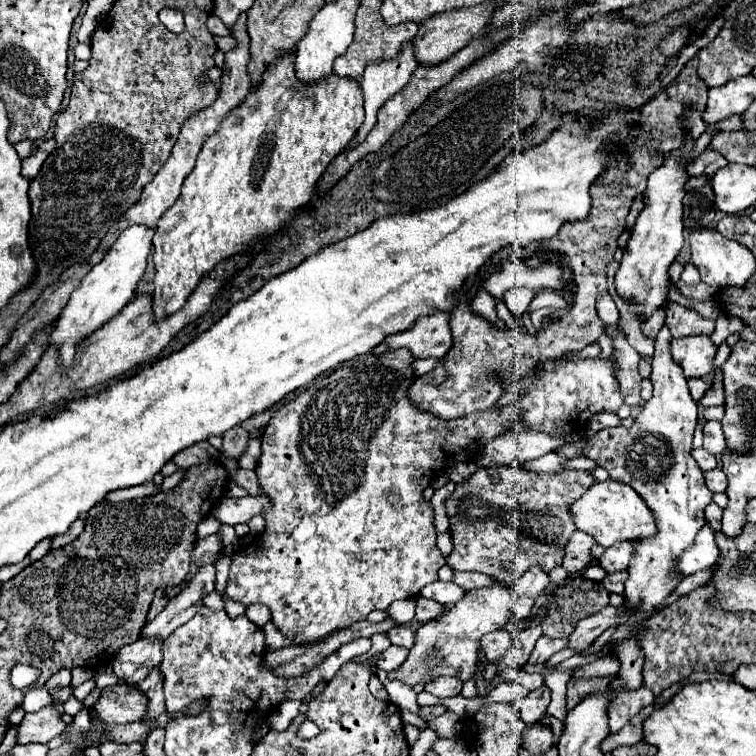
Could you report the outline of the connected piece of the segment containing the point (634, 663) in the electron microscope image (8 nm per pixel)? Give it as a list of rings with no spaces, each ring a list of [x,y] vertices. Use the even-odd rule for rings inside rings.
[[[631,637],[619,645],[613,647],[617,659],[621,661],[621,669],[619,669],[619,677],[611,683],[611,687],[621,689],[621,687],[627,687],[627,689],[637,689],[643,685],[643,677],[641,677],[641,669],[643,669],[643,655],[641,655],[641,649],[637,645],[637,637]]]

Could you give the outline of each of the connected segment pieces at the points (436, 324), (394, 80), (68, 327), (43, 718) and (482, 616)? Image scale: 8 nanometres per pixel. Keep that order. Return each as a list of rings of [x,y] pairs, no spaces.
[[[433,311],[431,315],[417,319],[411,329],[389,335],[385,343],[391,349],[407,347],[419,359],[443,357],[453,345],[453,335],[449,329],[449,313]]]
[[[413,41],[403,43],[401,51],[395,57],[379,59],[379,61],[373,61],[365,67],[361,87],[363,87],[363,95],[365,95],[365,113],[367,115],[365,115],[363,127],[357,131],[355,139],[349,143],[351,147],[355,143],[361,143],[367,137],[367,133],[371,131],[371,127],[377,121],[377,111],[381,109],[381,105],[389,97],[399,93],[407,85],[407,81],[411,79],[413,71],[417,69],[419,63],[415,59],[411,43]]]
[[[147,225],[127,227],[119,235],[119,239],[113,243],[113,247],[107,251],[103,261],[97,263],[83,277],[81,285],[71,293],[71,299],[65,305],[65,309],[61,311],[57,325],[55,325],[55,331],[51,335],[51,343],[55,343],[59,347],[63,367],[71,367],[75,347],[83,337],[87,337],[89,333],[99,329],[105,321],[109,321],[113,315],[117,315],[131,301],[131,297],[135,295],[137,283],[145,275],[147,257],[151,253],[151,245],[153,245],[151,243],[153,235],[155,235],[155,229],[151,229]]]
[[[51,701],[45,709],[37,713],[27,713],[19,725],[19,745],[23,743],[47,743],[55,735],[65,731],[61,715],[65,713],[61,701]]]
[[[493,579],[491,587],[467,591],[463,599],[459,599],[451,607],[445,607],[443,613],[437,615],[433,621],[427,621],[417,627],[415,645],[409,651],[407,661],[397,671],[391,671],[389,677],[399,679],[407,685],[429,683],[431,679],[437,679],[443,675],[457,677],[461,681],[471,679],[479,667],[481,637],[489,631],[497,631],[505,627],[513,607],[513,599],[515,595],[511,595],[511,585],[499,579]]]

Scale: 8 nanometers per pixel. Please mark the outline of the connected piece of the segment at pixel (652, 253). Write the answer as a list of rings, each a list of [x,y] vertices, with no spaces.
[[[687,137],[687,145],[673,151],[665,165],[655,169],[649,175],[647,191],[645,191],[645,209],[639,213],[635,221],[635,229],[631,233],[631,239],[625,247],[625,255],[619,263],[619,269],[615,273],[615,289],[621,295],[621,299],[633,307],[635,315],[643,321],[649,319],[649,315],[661,307],[667,301],[671,279],[669,279],[669,265],[675,261],[679,249],[683,247],[683,185],[689,179],[685,173],[685,165],[677,163],[679,155],[685,155],[693,149],[693,139]]]

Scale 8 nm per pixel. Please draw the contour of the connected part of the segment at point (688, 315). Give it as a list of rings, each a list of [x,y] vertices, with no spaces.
[[[667,301],[665,309],[665,325],[671,331],[671,337],[687,337],[687,335],[711,335],[715,329],[715,321],[701,317],[697,311],[681,307],[675,301]]]

